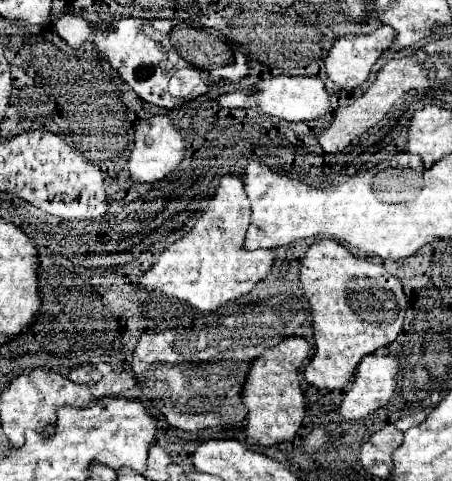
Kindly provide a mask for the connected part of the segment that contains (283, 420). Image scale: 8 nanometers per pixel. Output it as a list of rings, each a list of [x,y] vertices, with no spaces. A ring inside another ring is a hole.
[[[289,337],[265,350],[259,359],[253,361],[243,387],[243,403],[249,409],[245,427],[247,445],[273,447],[291,441],[297,435],[297,429],[301,427],[305,415],[305,395],[301,389],[299,375],[309,357],[311,343],[301,337]]]

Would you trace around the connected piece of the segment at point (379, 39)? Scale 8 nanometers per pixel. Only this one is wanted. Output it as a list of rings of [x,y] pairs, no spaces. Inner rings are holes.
[[[383,25],[383,27],[379,27],[371,35],[361,35],[361,37],[347,35],[347,37],[337,39],[333,43],[329,55],[323,59],[325,61],[325,69],[327,69],[327,77],[335,85],[339,85],[341,89],[345,89],[345,91],[353,91],[353,89],[361,87],[369,79],[369,73],[371,73],[373,65],[377,63],[377,59],[381,57],[381,53],[391,47],[391,43],[395,41],[395,37],[397,37],[395,29],[389,27],[389,25]]]

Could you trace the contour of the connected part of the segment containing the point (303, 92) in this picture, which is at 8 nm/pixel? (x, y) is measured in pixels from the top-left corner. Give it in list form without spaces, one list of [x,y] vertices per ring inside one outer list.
[[[267,77],[267,79],[259,81],[257,93],[235,91],[231,95],[219,97],[219,105],[237,107],[237,109],[259,109],[265,115],[279,117],[281,121],[303,123],[303,121],[315,121],[315,119],[331,113],[329,99],[331,99],[331,93],[327,91],[325,83],[319,77]]]

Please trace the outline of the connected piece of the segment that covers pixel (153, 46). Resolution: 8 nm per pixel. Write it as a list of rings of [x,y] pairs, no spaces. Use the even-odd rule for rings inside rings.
[[[67,13],[63,19],[55,21],[55,31],[73,49],[81,47],[87,41],[95,43],[99,53],[109,59],[109,63],[119,71],[119,75],[129,83],[129,87],[143,101],[163,107],[163,109],[177,109],[179,105],[185,105],[185,103],[209,93],[211,87],[219,81],[237,83],[251,73],[247,57],[233,51],[229,47],[227,39],[225,39],[225,47],[223,47],[223,43],[219,45],[219,41],[217,41],[215,51],[213,51],[213,47],[203,49],[205,41],[193,43],[193,39],[185,41],[185,47],[183,47],[179,41],[173,39],[175,31],[187,29],[183,25],[185,23],[179,23],[175,19],[163,19],[163,21],[147,19],[145,21],[145,19],[137,19],[137,17],[121,17],[121,19],[113,17],[113,19],[109,19],[109,25],[93,29],[83,17]],[[175,71],[177,71],[177,97],[169,89],[169,83],[171,83]]]

